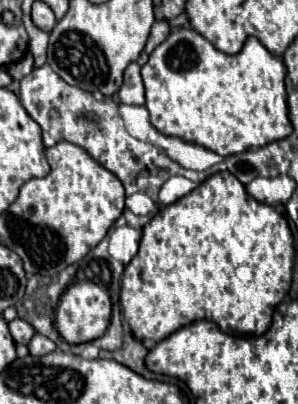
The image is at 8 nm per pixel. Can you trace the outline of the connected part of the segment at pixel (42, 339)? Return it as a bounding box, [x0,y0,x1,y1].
[28,334,56,356]

